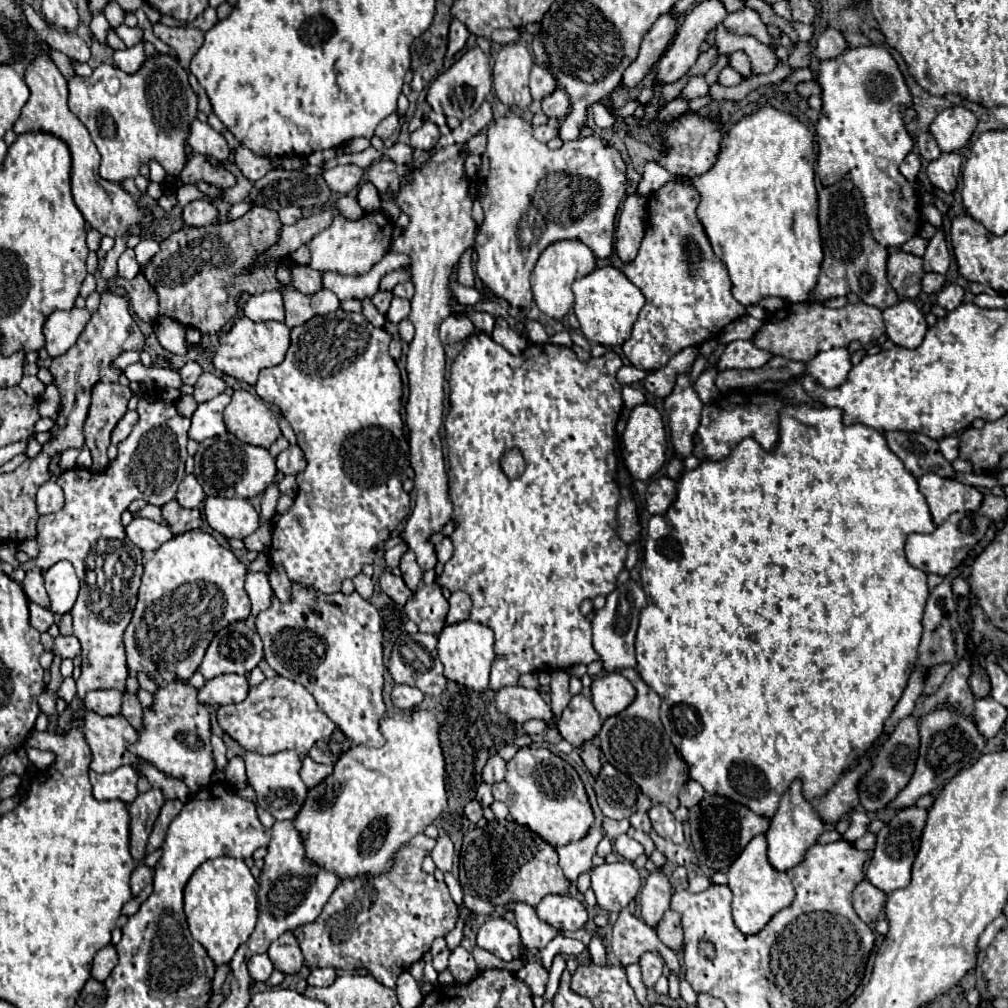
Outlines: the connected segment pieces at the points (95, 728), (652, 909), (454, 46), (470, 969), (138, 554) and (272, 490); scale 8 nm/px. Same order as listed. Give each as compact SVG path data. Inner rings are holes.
M87 710L83 714L83 734L93 754L91 768L95 772L111 772L123 764L131 764L131 766L137 764L139 758L127 752L127 746L137 740L137 730L123 716L101 716L93 710Z
M661 870L651 872L645 880L645 886L641 888L639 894L641 900L641 916L643 920L655 928L659 918L663 916L663 912L669 908L671 902L671 882L669 876Z
M453 18L453 22L451 22L451 30L449 30L449 48L447 48L447 56L449 56L449 58L455 56L455 54L465 46L467 38L469 38L469 30L467 30L467 26L465 26L461 20Z
M461 946L453 950L453 954L449 958L449 970L457 984L469 984L477 976L477 966L475 966L471 952L467 952Z
M147 396L137 406L139 422L129 438L119 444L119 456L107 470L91 472L71 468L57 476L57 484L65 492L65 506L59 512L41 516L37 522L39 554L33 560L41 572L59 560L73 562L81 580L77 606L71 610L73 636L81 642L81 676L77 680L77 696L83 698L89 690L115 688L125 690L129 674L123 632L131 620L137 590L143 574L143 552L125 538L121 514L127 506L143 498L149 504L165 506L175 498L175 492L185 478L187 460L187 430L189 420L175 412L173 402ZM147 486L147 490L139 490Z
M275 476L275 480L269 484L269 488L263 492L263 498L261 498L261 514L259 514L259 520L261 524L265 524L273 514L275 514L275 508L277 508L277 500L281 496L279 492L279 478L281 476Z

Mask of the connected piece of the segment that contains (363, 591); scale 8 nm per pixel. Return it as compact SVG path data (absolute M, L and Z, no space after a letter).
M357 574L357 576L353 578L353 584L355 584L355 590L357 590L363 598L369 598L369 596L373 594L373 582L371 582L369 576Z

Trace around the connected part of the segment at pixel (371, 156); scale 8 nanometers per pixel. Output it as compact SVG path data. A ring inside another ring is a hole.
M370 146L366 150L361 153L356 154L344 154L333 158L333 160L327 160L327 162L323 162L321 164L321 168L325 170L325 168L333 168L336 165L345 165L345 164L356 164L360 168L366 169L368 168L373 162L380 160L382 154L377 151L375 148Z

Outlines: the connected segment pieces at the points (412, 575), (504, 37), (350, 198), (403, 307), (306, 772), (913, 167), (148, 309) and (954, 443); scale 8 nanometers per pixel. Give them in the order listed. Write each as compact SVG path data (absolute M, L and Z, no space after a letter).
M409 550L405 556L403 556L403 560L401 560L401 576L403 576L403 580L405 580L405 584L407 584L407 588L409 590L417 590L419 588L419 584L421 584L421 576L423 576L423 570L419 568L419 564L415 562L415 554Z
M509 28L495 30L495 32L491 34L491 40L497 42L497 44L511 44L511 42L519 40L519 30L509 30Z
M345 194L345 196L341 196L341 198L335 202L335 206L341 210L341 214L343 214L345 218L355 220L355 218L361 218L361 216L363 216L363 210L361 210L355 194Z
M393 298L391 302L391 308L387 312L387 320L393 322L393 324L399 324L403 318L407 318L409 314L409 300L403 300L403 298Z
M309 756L303 758L303 768L301 768L301 780L305 782L307 788L315 788L321 784L329 774L333 772L331 764L317 764Z
M911 152L911 154L903 160L903 164L901 164L901 174L903 174L909 182L915 182L915 180L917 180L917 172L919 172L919 168L921 168L919 156L917 156L915 152Z
M137 274L133 280L119 277L116 284L127 290L131 308L135 310L135 314L143 322L153 324L157 320L157 316L159 316L159 298L157 298L155 288L151 286L151 282L143 274Z
M947 436L939 442L939 448L941 448L941 454L947 458L947 460L955 460L959 456L959 440L955 436Z

